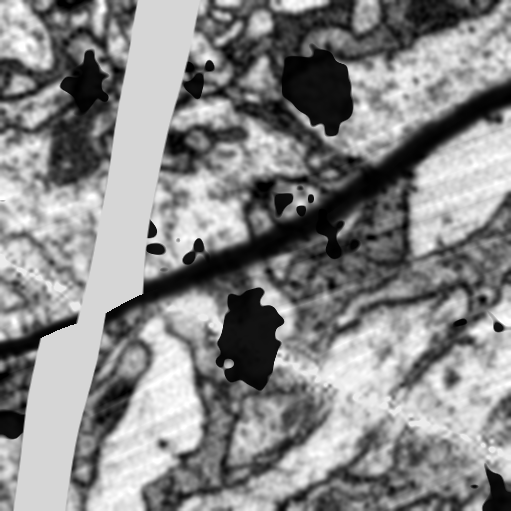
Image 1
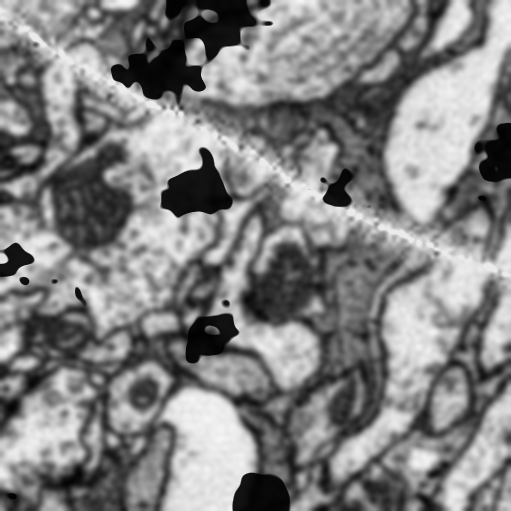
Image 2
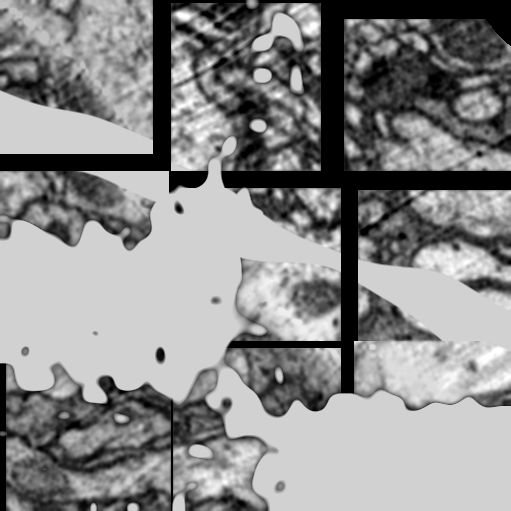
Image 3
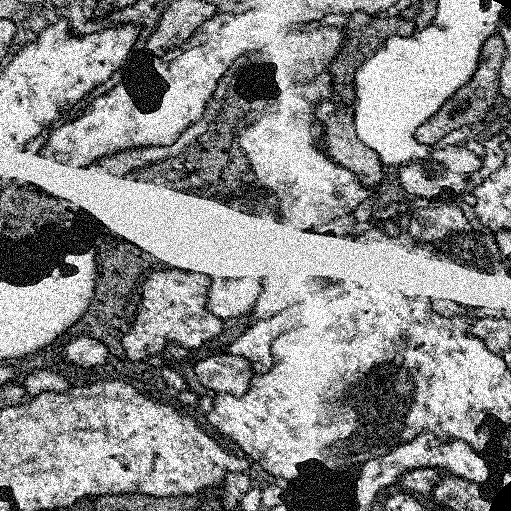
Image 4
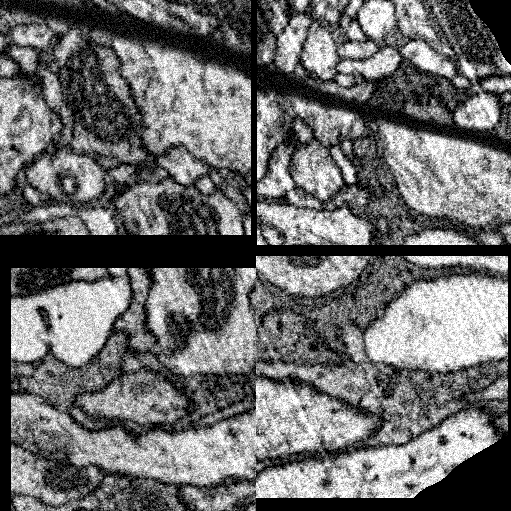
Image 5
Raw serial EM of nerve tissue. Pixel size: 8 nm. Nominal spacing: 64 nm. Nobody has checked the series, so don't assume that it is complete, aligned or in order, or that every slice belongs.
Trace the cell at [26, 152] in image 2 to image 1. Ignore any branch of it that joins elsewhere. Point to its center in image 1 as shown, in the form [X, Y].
[18, 85]

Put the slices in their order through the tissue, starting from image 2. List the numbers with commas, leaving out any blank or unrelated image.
2, 4, 1, 5, 3

